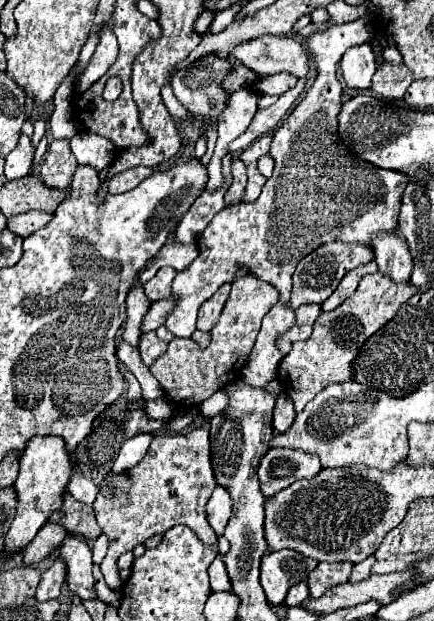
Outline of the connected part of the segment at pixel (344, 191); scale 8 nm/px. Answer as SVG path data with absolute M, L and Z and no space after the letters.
M357 19L351 23L331 25L325 31L311 33L307 37L307 51L315 61L317 67L317 79L311 85L311 89L305 93L303 101L295 107L295 111L283 121L283 125L275 131L273 143L271 143L271 157L275 159L275 171L271 179L267 179L261 195L253 203L235 203L225 209L221 209L213 221L207 225L207 229L201 233L197 245L199 245L199 257L181 273L177 273L173 281L173 295L179 299L175 311L167 317L165 327L175 337L191 337L195 331L197 311L203 301L207 301L223 283L231 283L235 277L235 269L239 263L249 267L249 271L263 281L275 285L281 293L279 303L263 317L261 331L257 335L253 353L249 355L247 367L241 371L243 381L253 387L265 387L271 379L275 379L277 367L283 359L283 355L275 349L275 337L285 333L289 325L293 325L295 313L291 309L285 309L285 301L289 299L291 291L291 275L297 267L297 263L309 255L309 251L315 251L317 247L329 243L329 241L347 241L347 243L361 243L371 247L373 235L377 233L395 233L399 223L399 209L401 209L401 197L407 187L407 175L393 169L381 169L375 167L363 159L359 159L355 153L351 153L337 133L337 113L341 109L341 83L337 79L337 63L341 61L343 53L359 43L373 39L373 25L371 19Z

